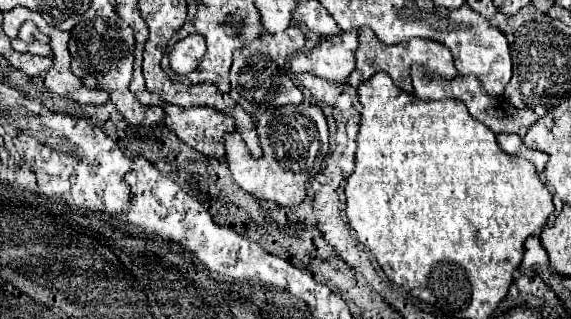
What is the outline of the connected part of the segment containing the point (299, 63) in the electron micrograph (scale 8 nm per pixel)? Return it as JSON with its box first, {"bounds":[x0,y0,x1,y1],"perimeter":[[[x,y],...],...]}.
{"bounds":[290,32,358,84],"perimeter":[[[342,32],[322,40],[310,54],[296,54],[290,62],[294,74],[312,74],[336,84],[346,84],[354,72],[358,32]]]}

